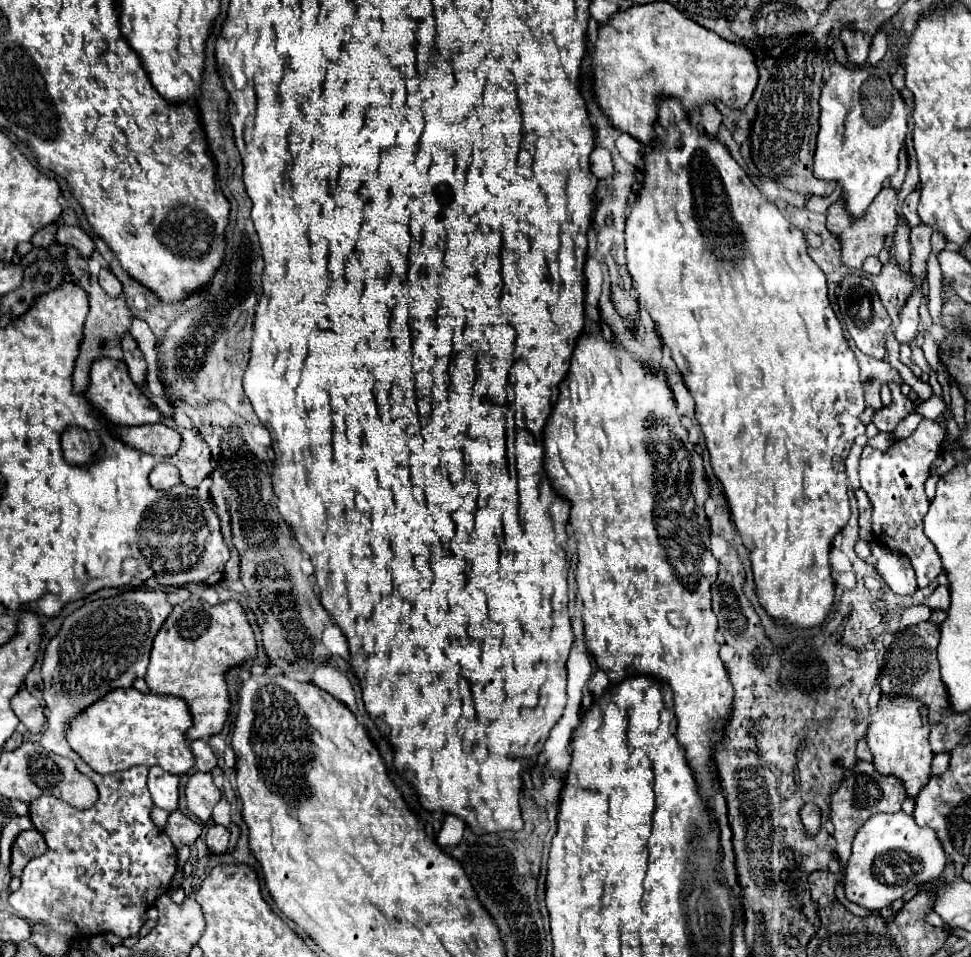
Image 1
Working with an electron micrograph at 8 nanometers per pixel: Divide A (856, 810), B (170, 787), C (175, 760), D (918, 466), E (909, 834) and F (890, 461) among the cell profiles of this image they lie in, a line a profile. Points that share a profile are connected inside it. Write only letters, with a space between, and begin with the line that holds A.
A
B
C
D F
E

